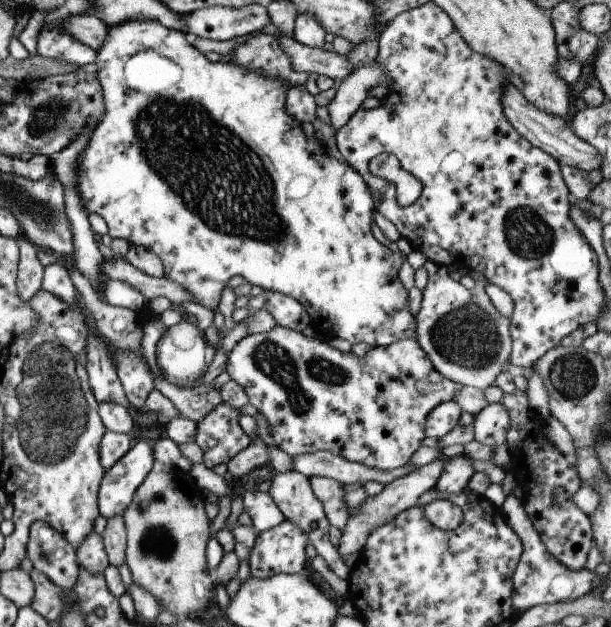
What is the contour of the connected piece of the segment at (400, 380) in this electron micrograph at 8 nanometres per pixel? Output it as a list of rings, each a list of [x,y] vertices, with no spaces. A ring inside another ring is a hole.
[[[280,325],[272,328],[270,332],[246,335],[245,338],[242,338],[230,351],[226,369],[230,378],[236,380],[244,388],[244,392],[248,394],[248,403],[266,417],[267,424],[270,424],[270,432],[272,432],[276,447],[281,448],[286,454],[293,457],[328,451],[336,454],[336,456],[342,456],[342,458],[346,458],[350,462],[363,464],[366,468],[381,471],[393,471],[409,464],[410,459],[419,453],[422,442],[426,439],[425,420],[430,412],[439,404],[451,401],[456,396],[456,392],[463,387],[462,384],[456,384],[454,380],[448,380],[440,372],[436,372],[431,360],[426,352],[422,350],[417,339],[400,340],[400,342],[395,342],[388,346],[373,347],[372,350],[360,357],[352,353],[352,351],[342,353],[338,349],[329,346],[321,338],[308,338],[308,336],[304,336],[303,332],[282,328]]]

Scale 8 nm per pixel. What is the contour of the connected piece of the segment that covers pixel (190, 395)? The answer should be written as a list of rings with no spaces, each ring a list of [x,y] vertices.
[[[152,377],[151,388],[158,389],[169,398],[176,410],[180,412],[180,417],[196,422],[202,420],[206,414],[210,414],[214,407],[222,402],[221,388],[216,388],[213,382],[180,388],[170,384],[164,377]]]

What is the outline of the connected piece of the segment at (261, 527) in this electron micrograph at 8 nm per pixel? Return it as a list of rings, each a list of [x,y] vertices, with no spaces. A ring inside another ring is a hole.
[[[269,491],[242,493],[244,511],[250,516],[256,531],[265,531],[284,522],[285,516],[280,512]]]

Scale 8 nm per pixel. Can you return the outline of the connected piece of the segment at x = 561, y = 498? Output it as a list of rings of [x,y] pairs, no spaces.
[[[515,389],[512,394],[504,393],[501,402],[506,406],[511,420],[505,442],[512,458],[511,473],[516,484],[527,490],[523,506],[534,530],[560,564],[570,570],[582,570],[593,546],[593,530],[589,516],[572,500],[581,487],[578,471],[546,437],[545,419],[531,411],[525,392]]]

